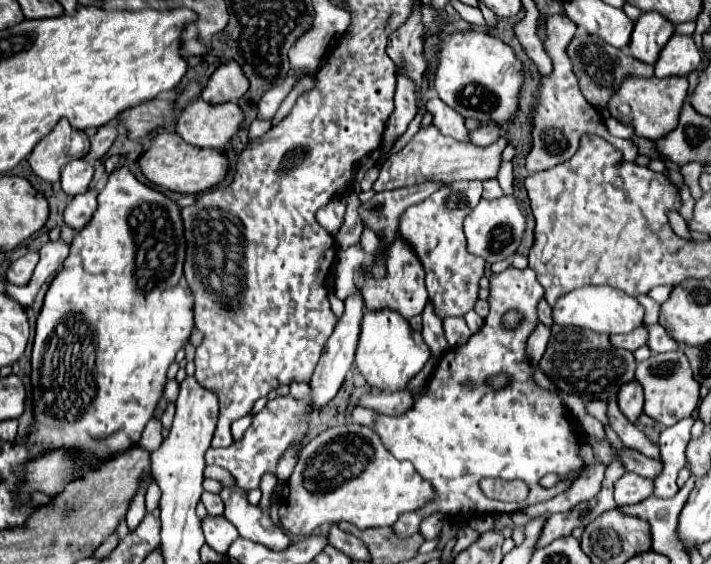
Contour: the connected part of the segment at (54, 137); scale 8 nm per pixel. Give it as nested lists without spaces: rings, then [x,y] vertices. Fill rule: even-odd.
[[[60,119],[52,133],[48,133],[40,143],[34,147],[30,155],[30,167],[38,177],[44,181],[58,181],[60,179],[60,169],[70,161],[68,147],[70,147],[70,133],[72,127],[66,119]]]

